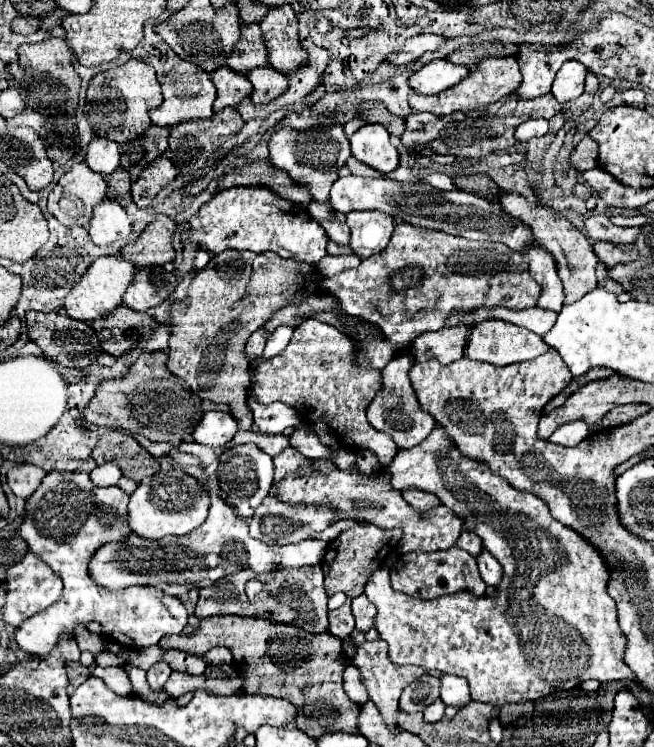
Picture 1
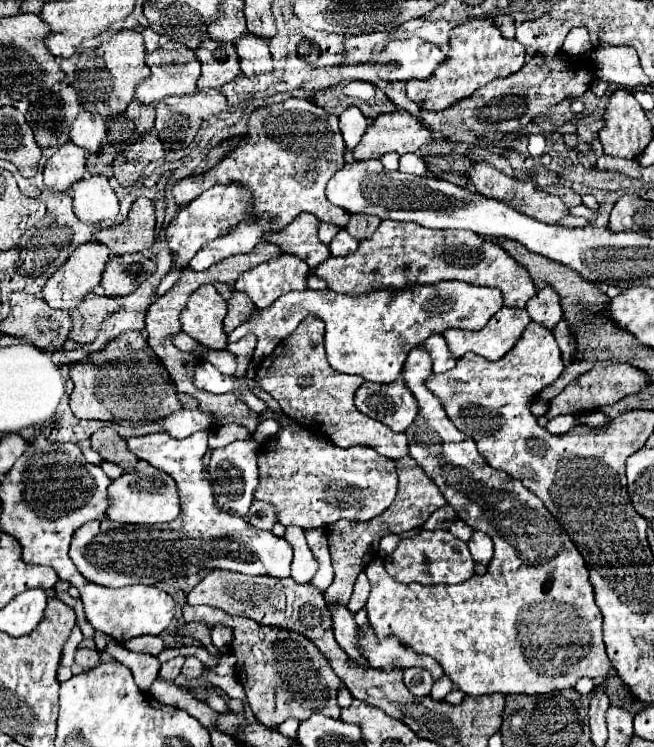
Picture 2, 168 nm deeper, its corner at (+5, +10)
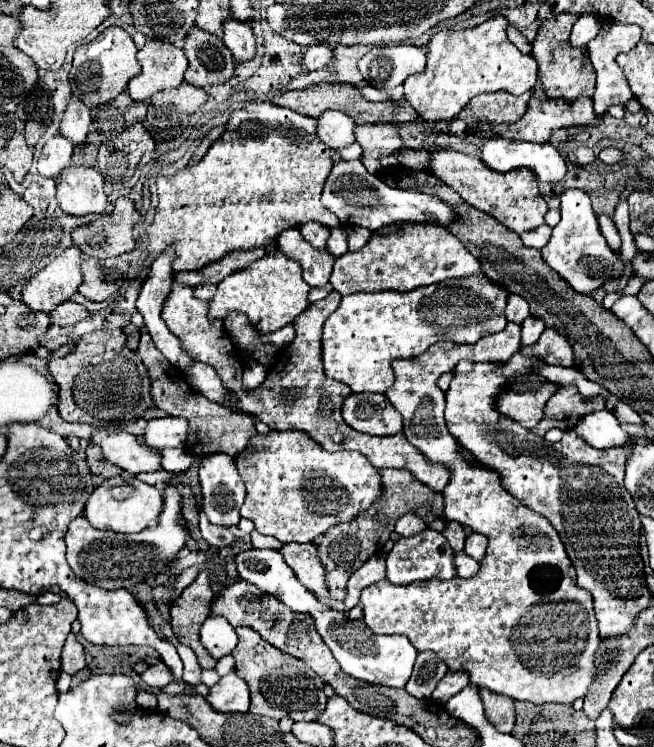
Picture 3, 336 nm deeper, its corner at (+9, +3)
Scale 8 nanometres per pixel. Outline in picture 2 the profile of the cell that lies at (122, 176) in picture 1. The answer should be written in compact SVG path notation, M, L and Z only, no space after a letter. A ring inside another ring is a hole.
M103 146L103 150L97 154L87 154L87 170L91 174L103 174L103 176L111 176L113 174L113 158L115 158L115 150L111 146Z

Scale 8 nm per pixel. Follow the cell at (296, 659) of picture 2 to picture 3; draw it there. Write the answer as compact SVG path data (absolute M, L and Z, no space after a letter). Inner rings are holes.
M237 627L235 631L239 635L239 645L233 651L237 663L235 673L249 685L249 711L277 721L283 717L291 717L293 721L315 721L315 717L323 713L327 697L323 693L323 681L311 671L311 667L305 661L269 645L261 635L257 635L249 627Z

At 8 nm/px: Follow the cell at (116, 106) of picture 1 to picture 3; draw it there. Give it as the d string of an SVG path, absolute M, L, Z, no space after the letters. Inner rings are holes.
M107 27L95 41L87 45L79 45L73 55L71 67L71 89L73 97L81 99L85 105L99 107L113 101L127 89L127 83L141 71L141 65L135 59L137 47L129 33L121 27Z

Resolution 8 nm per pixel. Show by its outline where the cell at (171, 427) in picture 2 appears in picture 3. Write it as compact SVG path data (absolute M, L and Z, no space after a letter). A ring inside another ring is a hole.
M183 417L151 419L145 427L145 443L153 449L181 447L187 441L189 423Z

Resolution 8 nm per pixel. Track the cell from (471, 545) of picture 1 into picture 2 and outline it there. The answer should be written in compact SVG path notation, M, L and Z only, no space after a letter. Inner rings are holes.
M457 520L457 522L449 528L449 532L451 532L453 536L457 536L459 540L467 542L467 540L471 538L471 534L473 534L473 528L471 528L471 526L467 526L463 520Z

